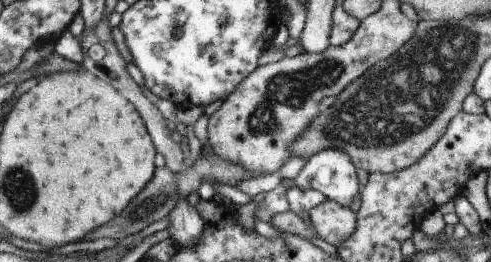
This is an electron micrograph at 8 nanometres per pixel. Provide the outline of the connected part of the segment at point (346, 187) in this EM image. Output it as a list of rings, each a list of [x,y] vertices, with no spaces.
[[[323,148],[312,155],[291,184],[301,189],[314,189],[326,199],[349,207],[358,194],[355,166],[346,151]]]

